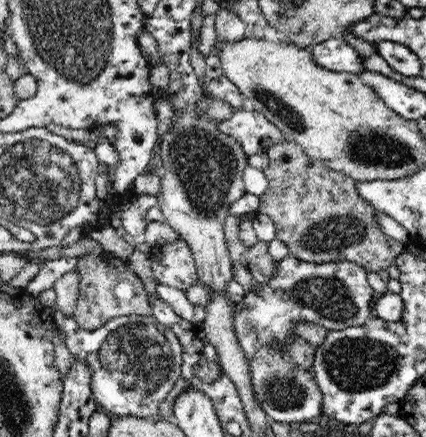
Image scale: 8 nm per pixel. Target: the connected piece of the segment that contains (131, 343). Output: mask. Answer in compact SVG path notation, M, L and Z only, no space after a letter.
M56 306L51 315L55 327L65 334L67 349L89 363L91 391L101 406L117 416L157 417L161 402L182 377L183 347L172 330L153 315L111 318L97 330L81 328L72 316L65 316Z

